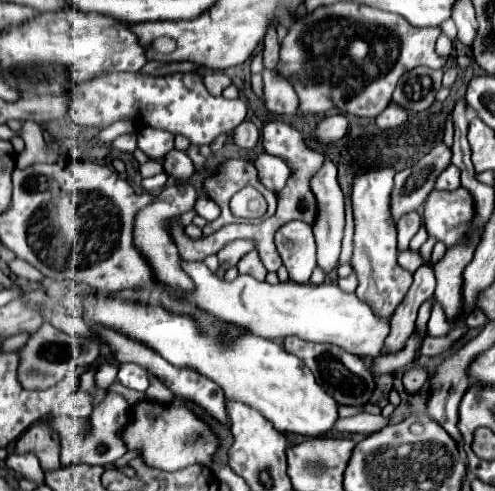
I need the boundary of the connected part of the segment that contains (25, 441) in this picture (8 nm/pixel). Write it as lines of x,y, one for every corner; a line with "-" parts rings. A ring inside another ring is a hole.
44,419
32,425
16,443
16,453
32,451
38,455
42,467
60,465
60,445
56,433
50,429
50,421

